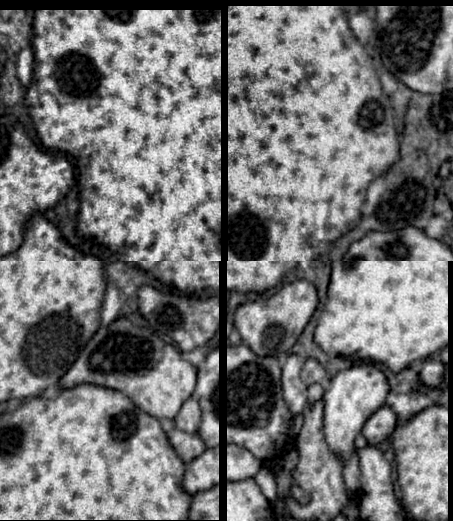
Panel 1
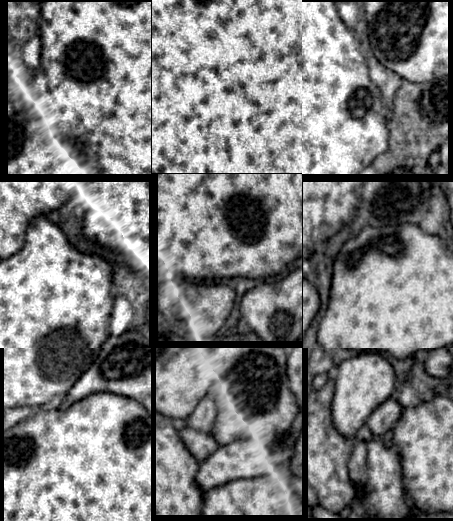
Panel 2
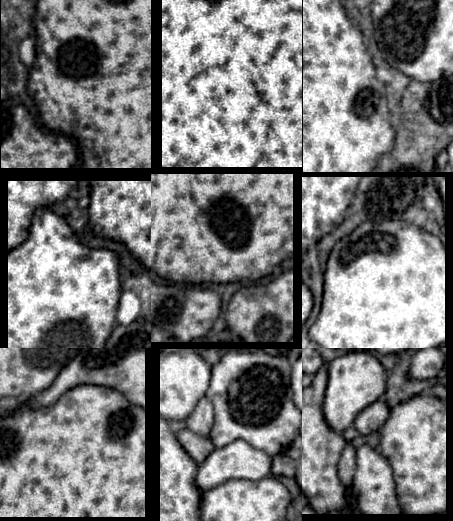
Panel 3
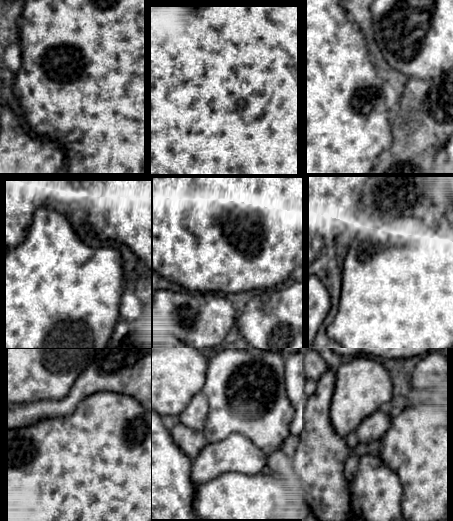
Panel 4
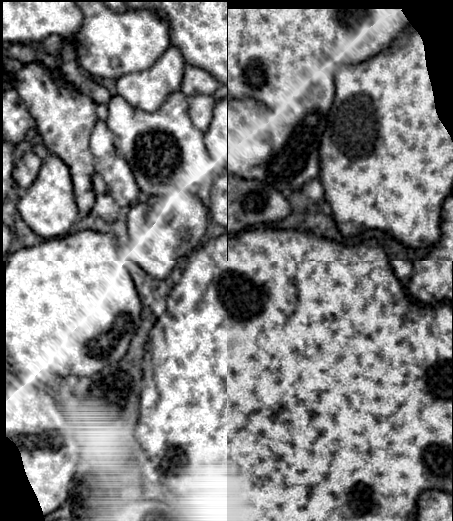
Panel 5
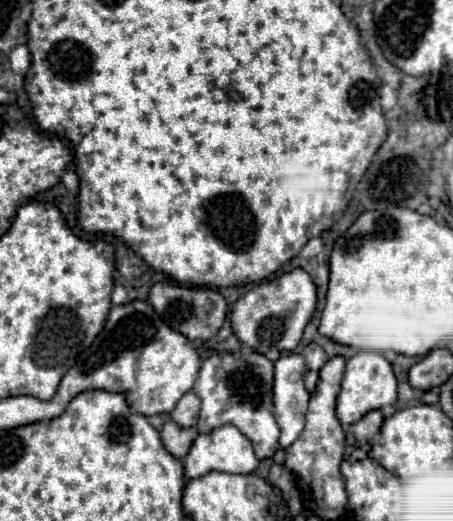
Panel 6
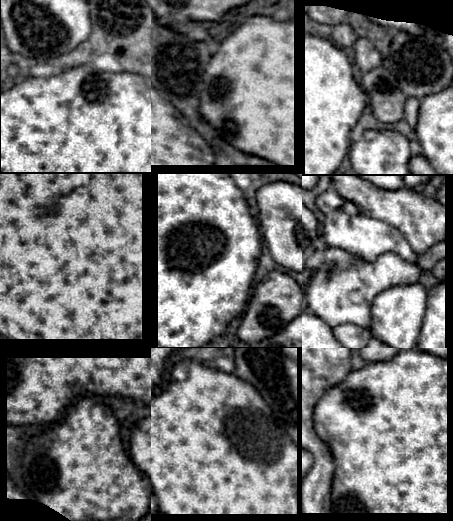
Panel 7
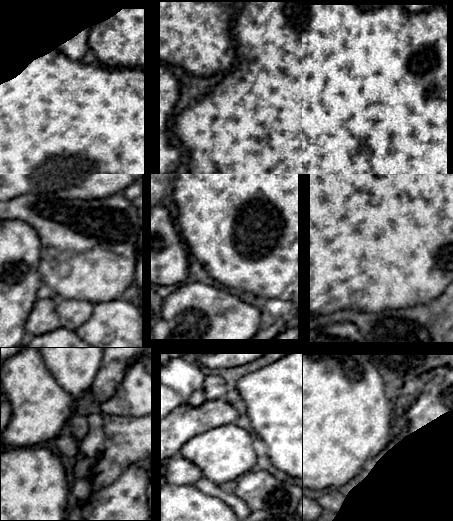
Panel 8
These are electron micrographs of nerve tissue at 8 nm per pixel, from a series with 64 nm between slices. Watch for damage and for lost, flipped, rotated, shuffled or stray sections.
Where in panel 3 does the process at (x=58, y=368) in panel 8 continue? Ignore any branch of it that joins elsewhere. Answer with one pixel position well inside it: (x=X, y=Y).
(x=239, y=461)

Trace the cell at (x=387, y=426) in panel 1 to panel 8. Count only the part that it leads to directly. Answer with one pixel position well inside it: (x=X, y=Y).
(x=180, y=472)

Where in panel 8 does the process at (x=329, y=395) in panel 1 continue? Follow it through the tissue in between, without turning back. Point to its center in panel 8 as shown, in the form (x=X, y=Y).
(x=222, y=455)

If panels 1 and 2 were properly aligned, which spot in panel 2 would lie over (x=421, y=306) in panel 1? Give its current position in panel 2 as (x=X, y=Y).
(x=423, y=309)

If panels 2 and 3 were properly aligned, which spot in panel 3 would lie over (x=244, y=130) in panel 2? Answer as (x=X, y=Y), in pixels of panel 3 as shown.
(x=257, y=130)

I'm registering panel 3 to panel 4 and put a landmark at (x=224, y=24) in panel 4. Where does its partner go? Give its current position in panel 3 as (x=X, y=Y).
(x=243, y=11)

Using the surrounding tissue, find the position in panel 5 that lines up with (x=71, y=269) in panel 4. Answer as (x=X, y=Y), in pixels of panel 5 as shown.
(x=381, y=200)

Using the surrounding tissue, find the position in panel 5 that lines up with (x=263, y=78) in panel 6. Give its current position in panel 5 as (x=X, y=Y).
(x=266, y=440)

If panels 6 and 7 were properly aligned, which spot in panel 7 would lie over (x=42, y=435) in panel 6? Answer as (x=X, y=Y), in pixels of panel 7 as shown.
(x=345, y=474)

